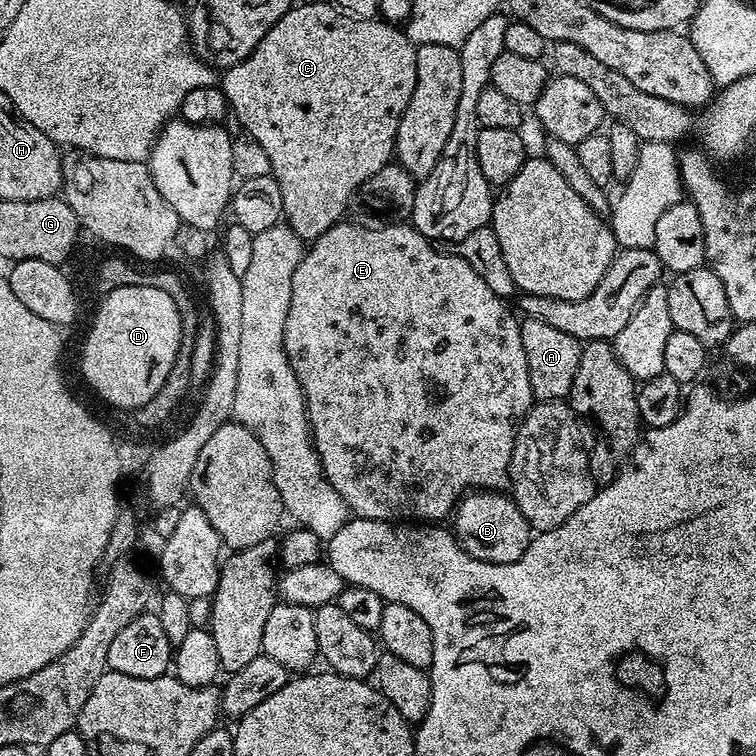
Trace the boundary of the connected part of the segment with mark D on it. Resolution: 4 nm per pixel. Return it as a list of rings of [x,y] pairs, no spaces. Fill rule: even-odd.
[[[118,286],[99,297],[96,317],[80,352],[84,380],[116,408],[141,408],[170,376],[182,338],[182,322],[174,298],[158,286]]]

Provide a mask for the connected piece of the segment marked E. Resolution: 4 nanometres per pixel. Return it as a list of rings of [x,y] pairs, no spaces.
[[[341,222],[330,226],[317,240],[311,241],[310,247],[305,251],[304,257],[298,262],[298,270],[294,270],[294,278],[290,286],[290,310],[286,314],[286,326],[284,327],[284,349],[286,358],[302,386],[302,394],[308,411],[308,427],[312,430],[312,444],[316,447],[316,453],[320,459],[322,470],[328,481],[338,490],[342,502],[348,507],[353,517],[361,520],[387,520],[389,522],[440,522],[443,516],[451,517],[461,496],[469,490],[504,490],[509,487],[510,473],[512,471],[512,451],[516,445],[516,432],[520,429],[520,422],[528,409],[534,403],[534,397],[530,390],[530,370],[526,370],[526,350],[522,346],[522,334],[520,333],[520,320],[517,313],[508,309],[509,301],[503,296],[494,294],[478,273],[470,267],[462,257],[451,251],[439,252],[437,245],[427,240],[418,229],[413,228],[408,222],[384,222],[381,228],[367,228],[364,224],[347,224]]]

